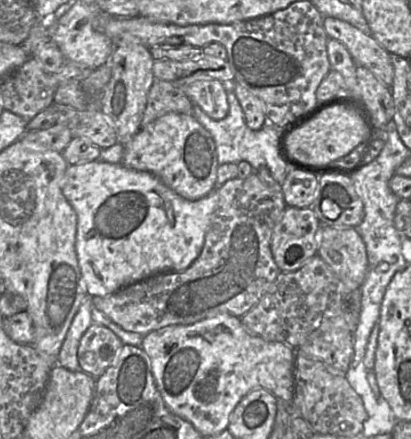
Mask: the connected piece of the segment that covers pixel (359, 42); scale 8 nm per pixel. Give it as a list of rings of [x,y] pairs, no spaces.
[[[324,17],[324,29],[329,38],[343,43],[356,65],[372,71],[387,86],[394,79],[391,54],[376,39],[367,35],[352,24],[334,17]]]

